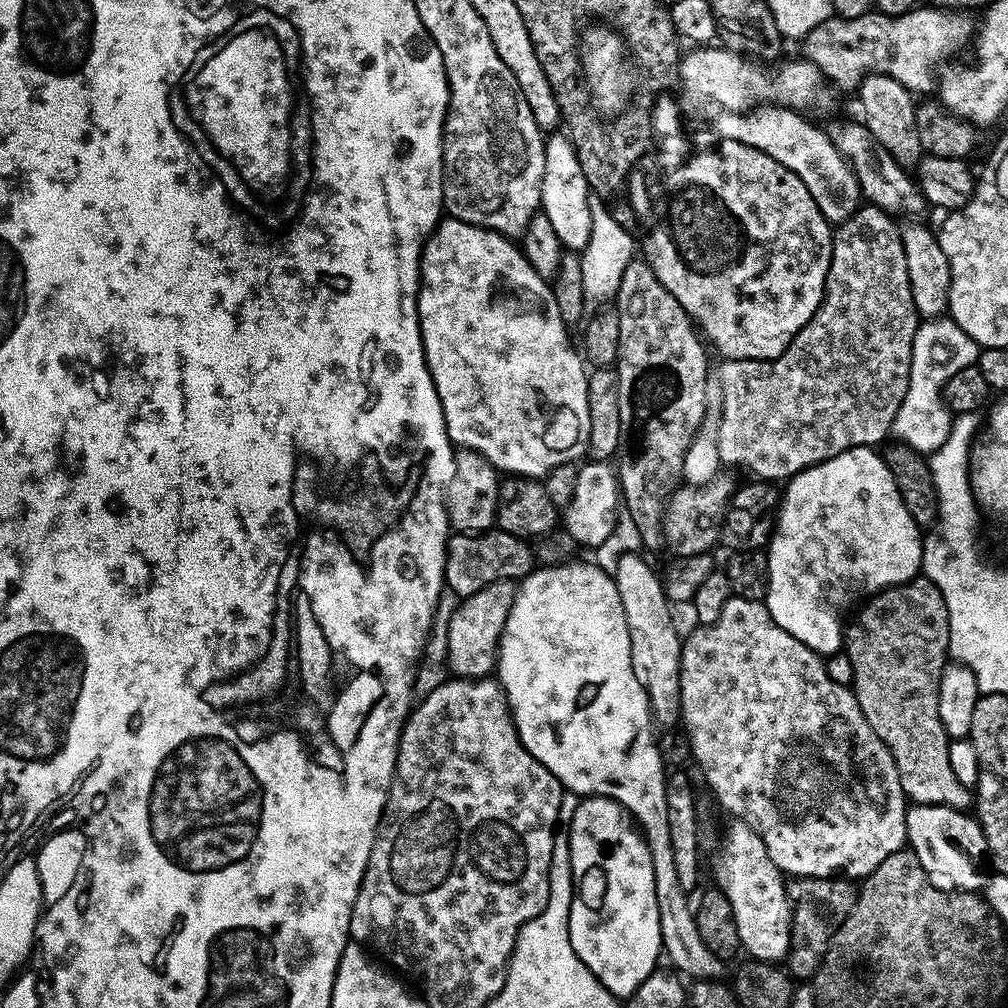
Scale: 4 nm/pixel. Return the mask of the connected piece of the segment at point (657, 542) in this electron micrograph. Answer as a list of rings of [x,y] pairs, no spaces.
[[[634,258],[626,266],[626,270],[622,274],[622,282],[618,286],[614,297],[614,307],[617,314],[620,315],[620,321],[618,322],[618,354],[616,355],[614,365],[618,374],[618,418],[622,418],[622,438],[620,439],[620,451],[618,453],[618,461],[620,460],[620,466],[618,465],[619,495],[622,497],[623,511],[634,522],[634,526],[638,526],[641,545],[645,549],[663,549],[665,547],[663,534],[664,510],[672,496],[672,492],[682,484],[686,450],[696,436],[696,433],[699,432],[700,423],[704,421],[706,386],[710,379],[710,373],[708,373],[708,356],[704,353],[705,345],[702,343],[701,337],[694,327],[692,317],[686,314],[686,310],[682,310],[678,298],[674,298],[674,294],[670,294],[670,290],[666,290],[666,286],[662,286],[662,282],[658,282],[658,278],[647,260]]]

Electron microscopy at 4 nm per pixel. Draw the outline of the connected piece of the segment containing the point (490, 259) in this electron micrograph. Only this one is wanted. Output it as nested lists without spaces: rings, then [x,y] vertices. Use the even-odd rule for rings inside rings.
[[[451,218],[441,219],[440,223],[424,244],[420,252],[420,292],[416,295],[420,333],[424,343],[426,366],[432,375],[434,390],[438,394],[438,402],[442,402],[442,414],[446,422],[448,439],[460,448],[469,448],[482,458],[492,463],[500,474],[543,478],[555,467],[579,461],[588,450],[590,438],[590,406],[586,402],[588,393],[588,372],[581,353],[568,345],[569,325],[562,322],[562,314],[558,314],[558,302],[554,302],[554,294],[549,281],[543,280],[530,266],[530,262],[519,247],[516,248],[511,239],[489,228],[479,228],[476,224],[467,224]]]

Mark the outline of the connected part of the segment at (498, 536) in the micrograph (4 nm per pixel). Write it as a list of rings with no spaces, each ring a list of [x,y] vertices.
[[[489,530],[479,534],[452,534],[444,559],[444,582],[463,598],[499,580],[519,581],[534,567],[534,548],[527,539],[509,532]]]

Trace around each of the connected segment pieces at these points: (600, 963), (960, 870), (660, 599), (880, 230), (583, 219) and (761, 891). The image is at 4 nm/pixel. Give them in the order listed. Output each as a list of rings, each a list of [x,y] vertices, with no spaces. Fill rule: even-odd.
[[[590,796],[581,799],[579,806],[574,810],[574,818],[566,831],[570,846],[570,866],[572,867],[572,886],[574,889],[568,929],[570,930],[570,942],[574,946],[574,954],[578,958],[582,958],[582,962],[586,962],[588,969],[595,974],[598,982],[602,982],[602,986],[606,986],[606,990],[610,990],[610,994],[614,994],[617,998],[627,998],[634,994],[634,990],[638,990],[638,986],[642,986],[642,982],[646,982],[648,976],[657,971],[656,959],[661,959],[662,956],[660,927],[658,926],[658,898],[654,898],[654,866],[652,865],[652,855],[648,849],[648,841],[644,839],[632,813],[622,807],[618,801],[612,800],[608,796]]]
[[[912,804],[906,811],[906,844],[938,890],[976,892],[986,884],[986,838],[975,815],[941,804]]]
[[[625,552],[616,563],[614,579],[618,586],[618,598],[622,598],[622,610],[626,614],[626,626],[630,630],[630,666],[634,666],[634,678],[646,690],[648,705],[652,711],[652,723],[664,728],[677,727],[680,720],[680,650],[682,632],[676,629],[672,621],[673,605],[670,603],[663,579],[656,577],[656,572],[643,560],[643,555]]]
[[[867,202],[861,203],[850,218],[846,218],[838,225],[832,234],[832,261],[830,262],[830,270],[828,271],[828,277],[824,283],[824,301],[820,304],[814,315],[810,318],[810,322],[806,322],[806,326],[795,336],[790,342],[790,346],[785,350],[778,358],[773,360],[734,360],[725,363],[724,373],[718,376],[720,381],[720,389],[722,390],[722,406],[720,407],[720,428],[716,432],[718,434],[718,454],[720,455],[721,465],[728,466],[728,464],[741,464],[744,468],[749,468],[753,472],[753,477],[759,478],[764,482],[783,482],[791,481],[792,477],[797,476],[799,472],[805,472],[807,468],[813,468],[815,464],[821,464],[826,462],[830,458],[834,458],[838,454],[842,454],[846,450],[851,448],[866,448],[869,446],[879,445],[879,440],[887,441],[892,431],[892,423],[894,418],[898,414],[898,406],[902,406],[902,398],[906,398],[906,386],[910,386],[910,358],[912,357],[912,351],[914,350],[914,334],[920,329],[922,323],[922,317],[917,312],[914,304],[914,297],[910,288],[910,277],[906,270],[906,255],[903,249],[902,238],[900,237],[901,225],[895,224],[893,217],[887,212],[883,212],[877,204],[870,204]]]
[[[552,134],[547,137],[544,153],[546,166],[542,174],[542,194],[540,208],[542,215],[550,218],[550,226],[554,226],[554,234],[558,234],[561,249],[577,254],[583,253],[590,242],[590,189],[586,182],[586,174],[582,174],[582,166],[578,166],[578,154],[572,141],[564,134]]]
[[[733,819],[728,829],[723,829],[715,849],[716,880],[715,887],[719,888],[726,898],[730,898],[730,906],[734,910],[734,922],[738,925],[740,947],[753,960],[780,962],[787,957],[788,948],[792,944],[792,905],[788,903],[788,889],[785,873],[770,858],[766,850],[766,842],[758,838],[758,834],[745,820]]]

